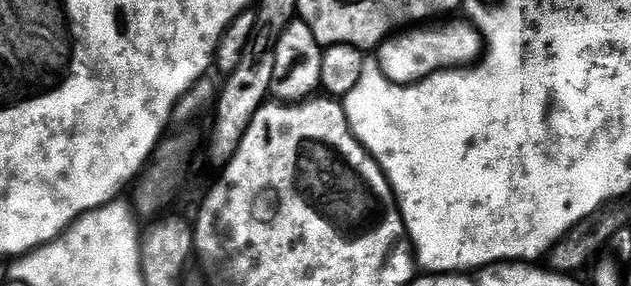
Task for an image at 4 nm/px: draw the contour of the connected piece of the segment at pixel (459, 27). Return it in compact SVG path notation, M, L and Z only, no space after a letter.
M456 19L432 23L427 27L412 27L389 37L375 50L378 68L396 85L414 85L430 75L444 72L445 69L459 69L479 62L486 48L479 29L471 20L452 20Z

